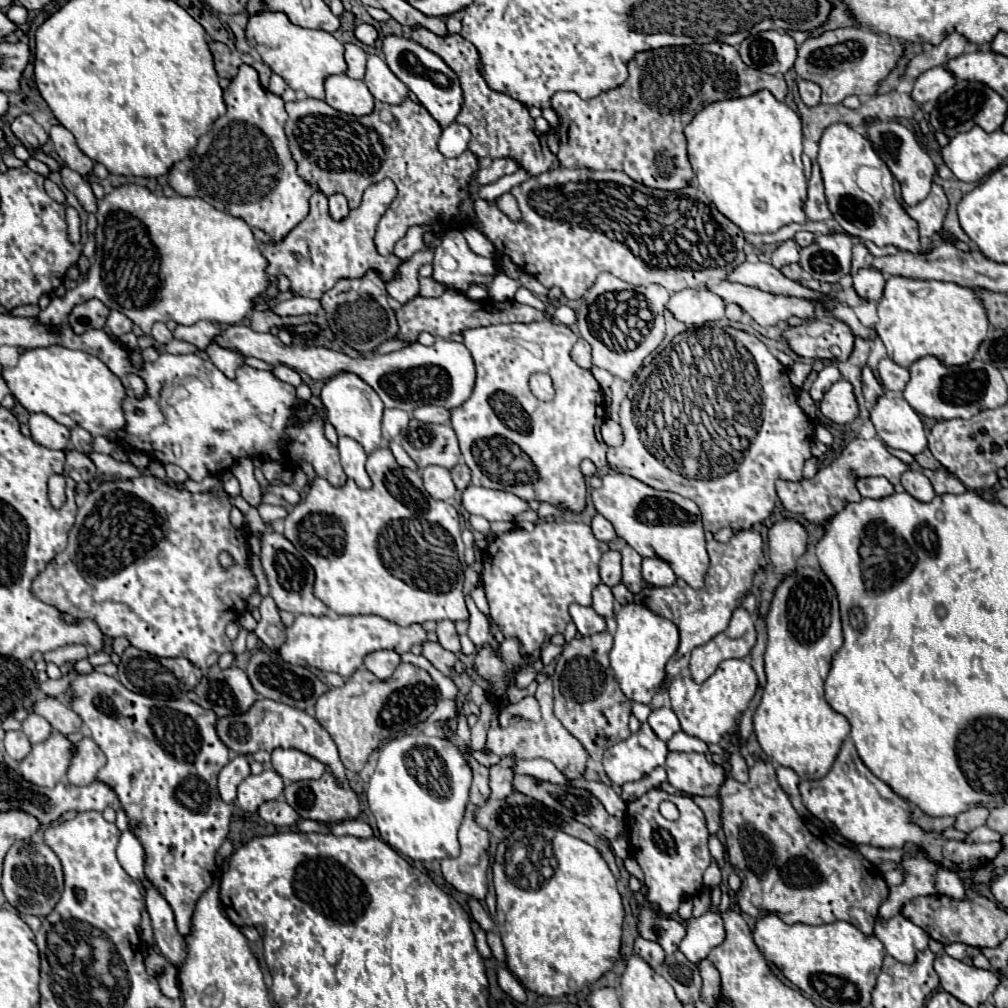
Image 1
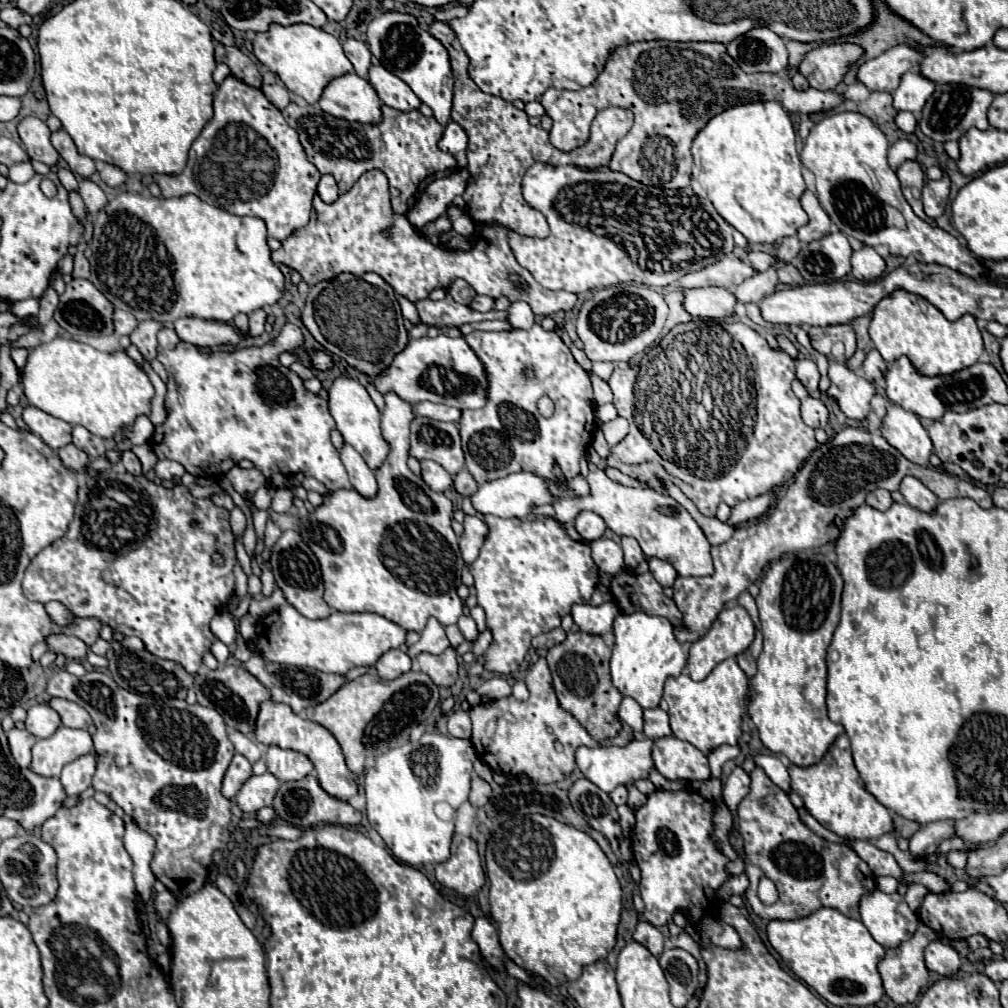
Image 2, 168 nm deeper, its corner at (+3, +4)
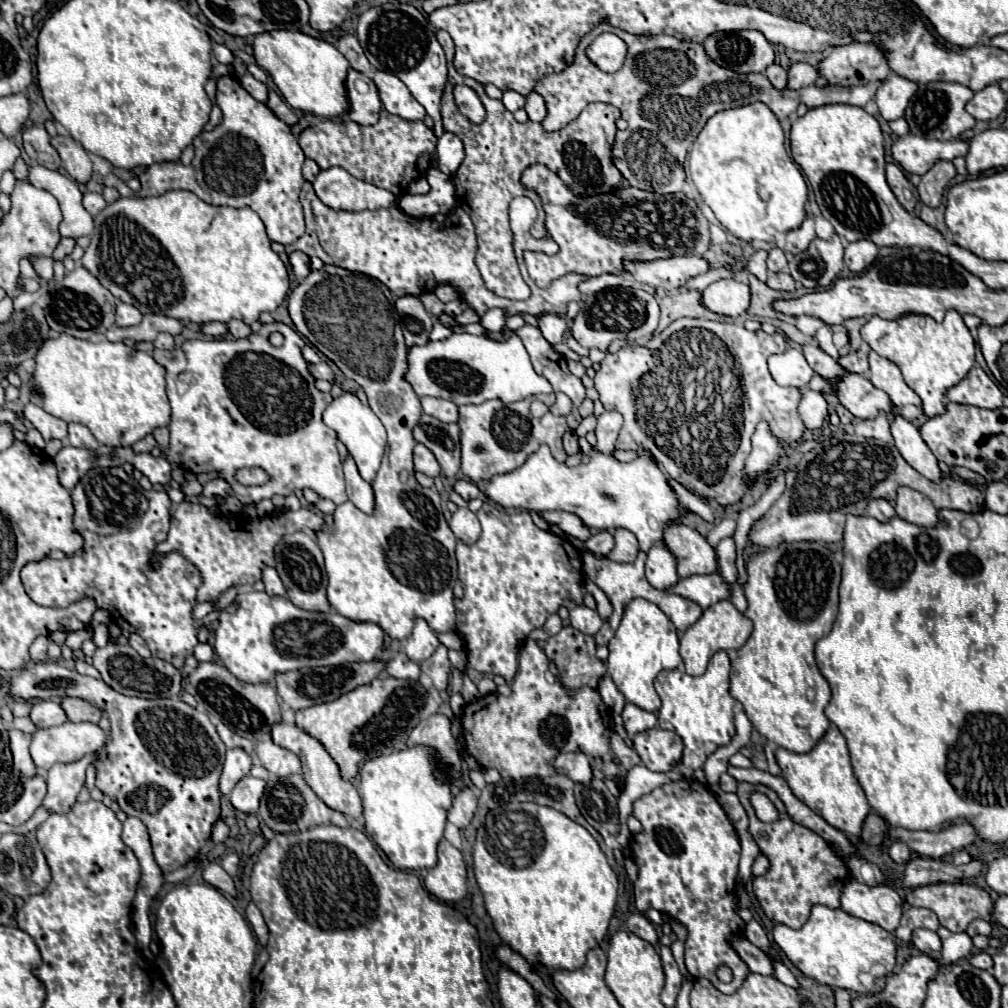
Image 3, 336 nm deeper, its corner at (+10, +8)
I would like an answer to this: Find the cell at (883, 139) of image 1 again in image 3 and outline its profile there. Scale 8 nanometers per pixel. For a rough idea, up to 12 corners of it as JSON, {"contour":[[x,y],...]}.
{"contour":[[896,162],[886,166],[886,180],[908,212],[918,196]]}

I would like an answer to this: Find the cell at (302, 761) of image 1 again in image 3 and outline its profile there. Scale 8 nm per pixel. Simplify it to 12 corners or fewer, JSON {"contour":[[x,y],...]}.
{"contour":[[272,740],[256,756],[276,776],[300,772],[300,758]]}

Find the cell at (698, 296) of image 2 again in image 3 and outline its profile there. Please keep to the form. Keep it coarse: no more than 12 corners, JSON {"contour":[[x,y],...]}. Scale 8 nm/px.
{"contour":[[718,280],[700,298],[708,310],[736,318],[748,310],[750,288]]}

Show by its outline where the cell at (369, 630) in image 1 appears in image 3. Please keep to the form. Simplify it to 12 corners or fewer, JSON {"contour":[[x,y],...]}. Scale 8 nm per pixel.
{"contour":[[240,592],[214,650],[244,682],[370,662],[374,622]]}

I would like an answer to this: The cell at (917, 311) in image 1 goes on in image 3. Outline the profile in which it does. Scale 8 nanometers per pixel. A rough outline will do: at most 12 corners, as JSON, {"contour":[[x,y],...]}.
{"contour":[[874,316],[862,338],[944,412],[946,390],[974,366],[962,316]]}

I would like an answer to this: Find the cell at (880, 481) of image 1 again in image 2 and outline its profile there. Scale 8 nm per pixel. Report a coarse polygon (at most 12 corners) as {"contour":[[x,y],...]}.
{"contour":[[875,490],[867,504],[875,510],[887,510],[893,500],[887,490]]}

